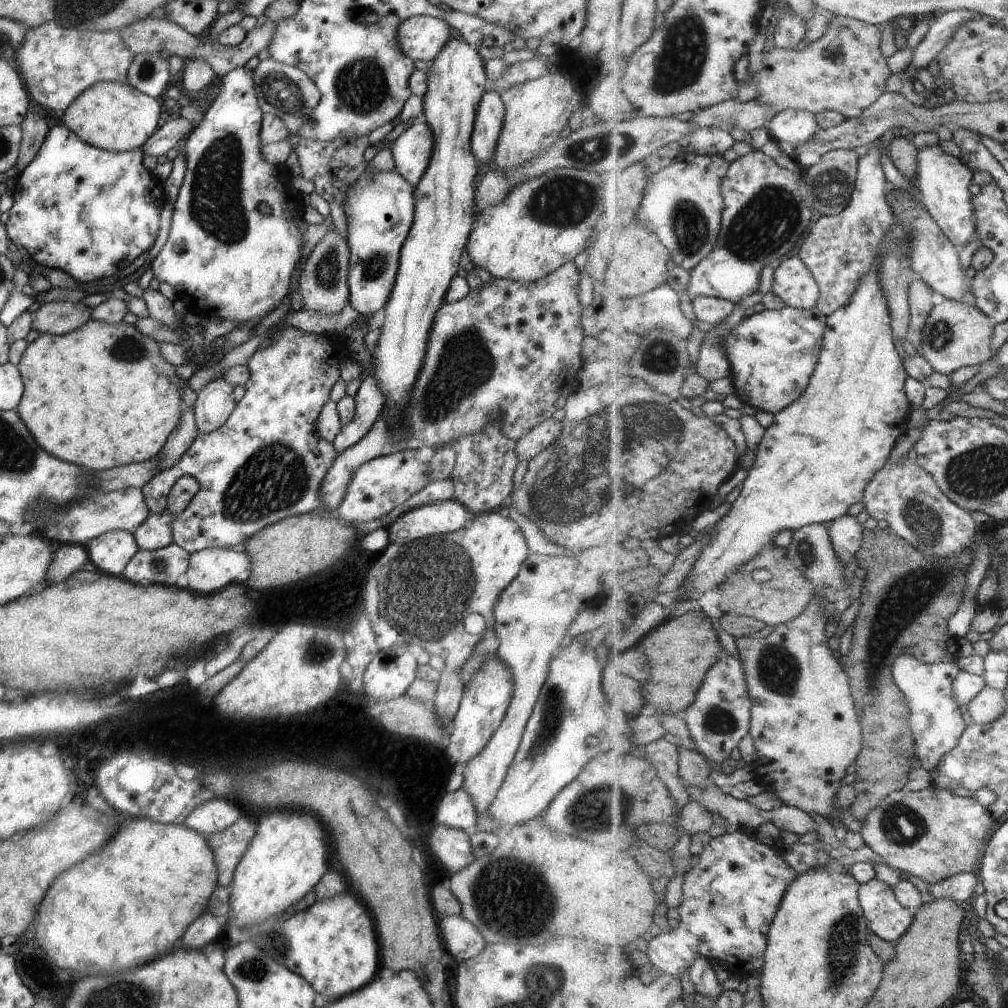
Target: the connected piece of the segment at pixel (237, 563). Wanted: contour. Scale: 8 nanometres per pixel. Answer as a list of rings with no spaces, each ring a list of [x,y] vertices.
[[[209,547],[188,555],[188,567],[185,571],[186,588],[197,594],[211,594],[226,584],[235,583],[235,576],[250,569],[250,560],[245,552],[235,552],[229,547]]]

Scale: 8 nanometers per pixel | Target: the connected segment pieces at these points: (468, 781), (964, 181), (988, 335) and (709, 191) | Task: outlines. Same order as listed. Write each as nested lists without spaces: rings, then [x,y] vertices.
[[[603,543],[572,556],[530,552],[517,576],[500,592],[492,610],[494,623],[490,633],[499,640],[495,652],[512,672],[514,687],[505,714],[487,744],[465,766],[458,769],[464,778],[462,787],[470,794],[476,810],[476,826],[481,831],[491,832],[498,837],[505,832],[488,815],[487,806],[493,800],[509,761],[517,750],[524,724],[546,679],[548,662],[565,641],[565,629],[577,613],[587,606],[591,606],[602,617],[601,600],[605,596],[605,589],[601,577],[621,577],[624,572],[649,565],[647,552],[635,544]]]
[[[938,143],[925,145],[918,149],[918,176],[916,186],[922,194],[921,202],[937,221],[945,236],[959,248],[967,245],[976,238],[978,229],[976,213],[972,203],[973,196],[969,192],[969,184],[973,180],[973,173],[962,160],[955,158]]]
[[[938,299],[929,315],[923,331],[922,356],[931,366],[945,375],[975,364],[985,364],[993,357],[991,338],[993,338],[994,321],[979,307],[953,299]]]
[[[687,153],[650,178],[637,216],[670,250],[675,266],[691,272],[716,247],[724,214],[722,183],[729,167],[721,155]]]

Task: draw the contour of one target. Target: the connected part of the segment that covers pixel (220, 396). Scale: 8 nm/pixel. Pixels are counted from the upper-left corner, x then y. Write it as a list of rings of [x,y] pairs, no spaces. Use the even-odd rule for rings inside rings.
[[[221,377],[210,380],[196,394],[194,425],[197,434],[207,434],[219,428],[227,420],[236,405],[231,397],[233,387]]]

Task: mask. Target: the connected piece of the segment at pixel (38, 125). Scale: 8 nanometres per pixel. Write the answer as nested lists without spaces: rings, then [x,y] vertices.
[[[33,110],[27,112],[19,125],[22,128],[22,137],[14,167],[21,172],[24,166],[27,166],[35,158],[50,128],[47,127],[47,122],[45,122],[45,118],[41,112],[38,113]]]

